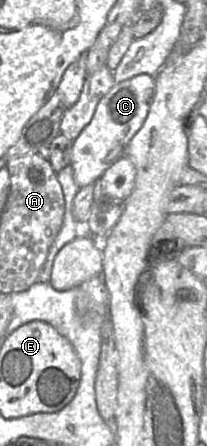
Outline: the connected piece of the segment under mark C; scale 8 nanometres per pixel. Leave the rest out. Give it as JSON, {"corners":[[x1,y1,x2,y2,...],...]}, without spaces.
{"corners":[[140,74,120,83,115,83,98,103,90,123,73,141,70,166,73,177,81,189,94,184,120,157,134,135,143,126,155,94,155,78]]}

